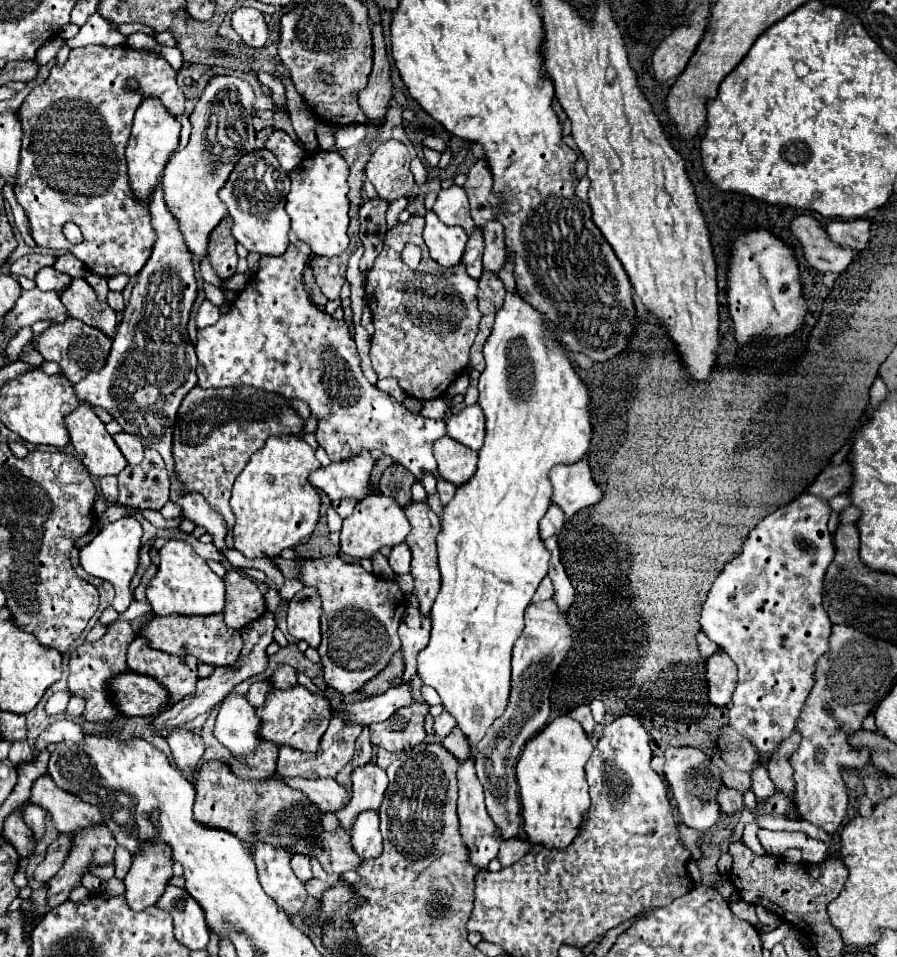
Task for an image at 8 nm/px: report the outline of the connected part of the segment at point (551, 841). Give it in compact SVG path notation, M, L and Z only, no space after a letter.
M557 716L537 736L533 736L515 766L521 798L521 816L529 842L565 848L579 832L581 820L589 808L589 788L585 764L591 758L593 742L569 716Z

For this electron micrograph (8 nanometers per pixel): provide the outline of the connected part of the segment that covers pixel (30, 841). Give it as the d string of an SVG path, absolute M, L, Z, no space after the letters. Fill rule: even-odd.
M25 802L21 808L13 810L7 818L5 818L5 828L3 828L3 836L17 848L19 856L31 856L33 848L35 848L35 838L31 828L25 824L23 820L23 810L29 806L31 802Z

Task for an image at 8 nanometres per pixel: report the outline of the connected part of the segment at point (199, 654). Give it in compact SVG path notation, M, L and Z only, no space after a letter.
M157 616L149 622L141 632L149 640L151 648L169 652L169 654L191 654L199 662L211 664L211 666L233 666L241 652L241 632L235 628L229 628L221 616Z

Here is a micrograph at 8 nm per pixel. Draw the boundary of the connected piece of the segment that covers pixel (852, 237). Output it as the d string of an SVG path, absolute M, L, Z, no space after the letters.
M833 220L825 226L831 242L839 246L849 246L853 252L861 252L869 240L869 220Z

